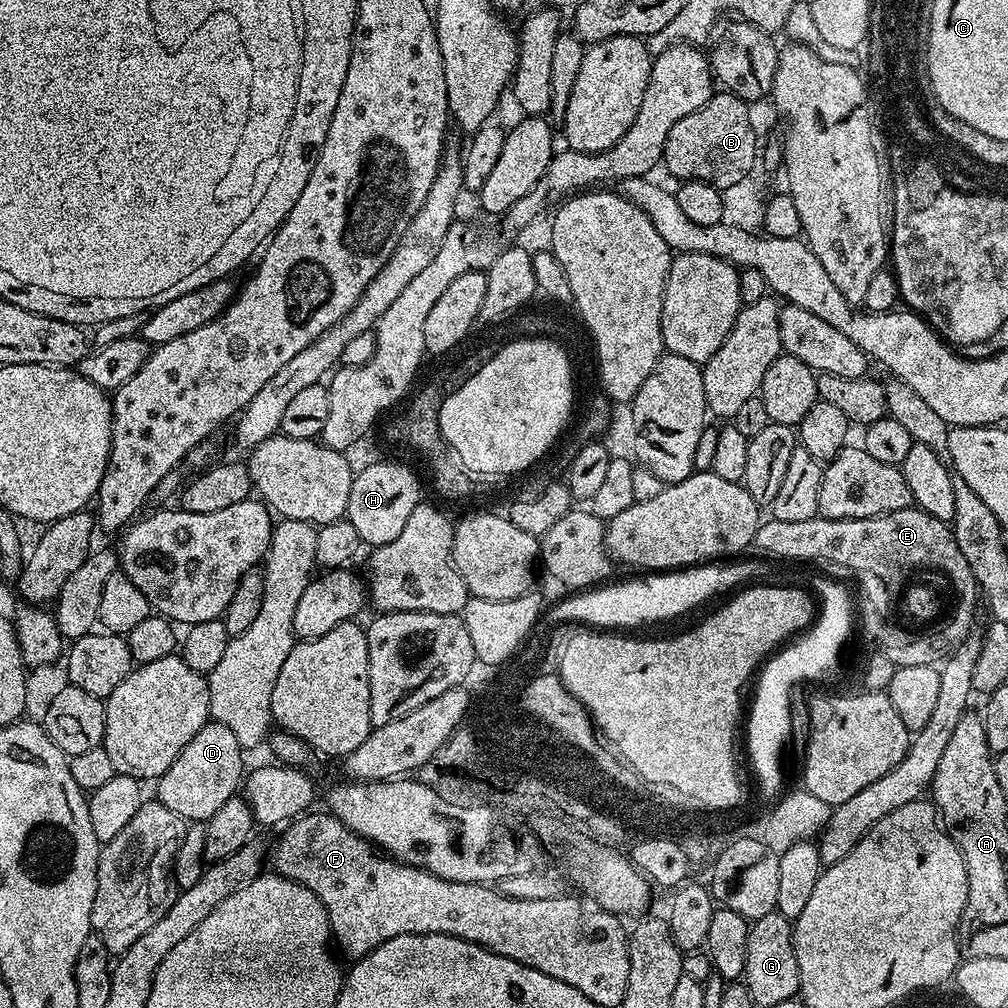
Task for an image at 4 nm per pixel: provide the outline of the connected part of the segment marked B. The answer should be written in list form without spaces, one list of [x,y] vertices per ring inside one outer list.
[[[727,90],[717,91],[694,114],[686,114],[686,118],[678,118],[666,138],[664,147],[663,167],[668,167],[668,172],[672,176],[677,176],[677,181],[701,180],[707,184],[723,190],[733,186],[734,183],[742,179],[745,174],[754,166],[758,157],[758,139],[756,138],[753,127],[750,126],[750,114],[748,113],[749,101],[738,98]]]

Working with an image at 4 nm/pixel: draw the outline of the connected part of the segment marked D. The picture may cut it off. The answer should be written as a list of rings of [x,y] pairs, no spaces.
[[[209,719],[207,724],[182,746],[182,754],[170,762],[170,770],[155,781],[155,799],[160,801],[166,810],[174,810],[186,822],[207,822],[231,796],[237,795],[246,776],[244,770],[245,749],[240,747],[238,738],[222,722]]]

